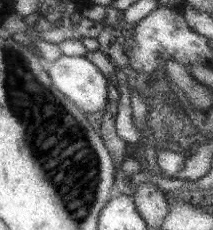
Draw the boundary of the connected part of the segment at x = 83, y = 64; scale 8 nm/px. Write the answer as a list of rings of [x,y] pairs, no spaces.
[[[61,54],[46,72],[52,87],[84,115],[103,112],[107,104],[106,78],[85,56]]]

